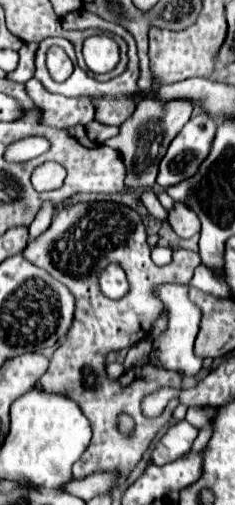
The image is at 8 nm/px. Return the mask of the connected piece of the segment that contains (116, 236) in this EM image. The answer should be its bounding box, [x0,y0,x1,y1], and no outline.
[23,201,201,479]

